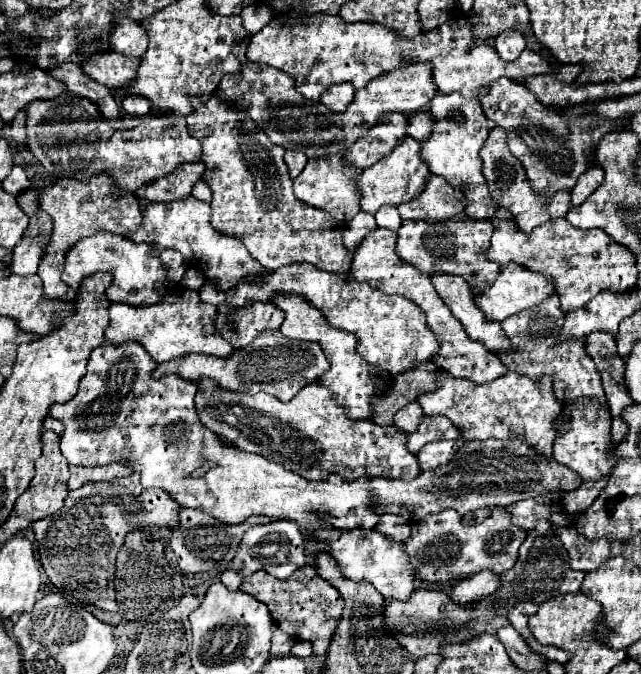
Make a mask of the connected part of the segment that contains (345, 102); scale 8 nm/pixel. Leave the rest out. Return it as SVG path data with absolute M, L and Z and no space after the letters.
M340 83L340 85L328 87L328 91L324 91L324 95L320 97L320 103L332 111L346 111L346 107L352 103L352 99L354 99L354 85Z

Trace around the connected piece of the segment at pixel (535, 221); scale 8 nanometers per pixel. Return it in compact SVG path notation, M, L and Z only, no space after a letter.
M496 127L490 131L488 139L486 139L486 145L482 147L480 151L480 157L484 161L482 165L482 173L486 177L486 183L488 183L488 189L490 189L490 195L492 195L492 201L496 205L502 205L504 209L508 209L516 221L516 225L524 231L524 233L532 233L534 227L550 221L550 219L556 219L556 217L566 217L568 209L572 207L570 205L570 191L560 191L558 195L554 195L552 203L546 203L540 195L536 195L530 187L530 181L526 177L526 171L524 167L520 165L520 161L508 151L508 145L506 145L506 135L504 135L504 129Z

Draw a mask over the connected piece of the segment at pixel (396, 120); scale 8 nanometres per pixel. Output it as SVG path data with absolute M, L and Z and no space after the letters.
M402 113L382 115L382 121L374 125L366 137L358 139L346 153L344 163L356 169L368 169L376 161L392 153L396 143L406 137L408 119Z

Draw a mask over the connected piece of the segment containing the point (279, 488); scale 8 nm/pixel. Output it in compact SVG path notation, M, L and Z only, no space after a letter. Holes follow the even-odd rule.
M104 341L100 347L96 347L88 359L88 371L84 375L84 379L80 381L80 389L76 393L74 399L70 399L68 403L62 403L62 405L54 405L50 409L50 415L58 421L62 421L64 425L64 437L62 437L62 455L68 459L68 463L72 465L88 465L88 467L94 467L94 465L108 465L108 463L124 463L126 467L132 467L132 471L138 471L140 477L142 477L142 487L160 487L164 491L168 491L182 507L194 507L194 509L202 509L210 515L214 515L216 519L220 519L222 523L230 523L230 525L238 525L242 523L246 517L250 515L266 515L270 519L290 519L290 521L296 521L300 525L306 525L310 521L316 521L318 519L318 513L326 513L330 515L330 525L336 527L336 529L374 529L378 519L384 515L384 513L394 513L394 515L402 515L406 517L408 521L414 521L414 519L422 519L424 515L430 515L430 513L440 513L444 509L454 509L458 511L460 515L464 513L470 513L470 511L476 511L476 509L482 509L482 507L508 507L516 501L522 501L522 499L534 499L534 497L542 497L546 493L560 493L560 491L572 491L572 489L578 489L582 485L582 479L568 467L556 463L556 461L548 461L548 459L542 459L540 453L532 451L532 445L524 443L524 439L488 439L484 443L464 443L458 451L456 451L456 459L452 459L452 463L444 465L444 467L436 467L432 471L420 471L420 475L414 479L414 481L400 481L400 479L386 479L386 477L360 477L360 479L354 479L354 481L348 481L340 475L330 475L328 479L324 481L310 481L310 479L304 479L284 467L280 467L278 463L272 463L260 455L254 455L254 453L246 453L246 451L240 451L238 447L226 447L224 443L220 443L220 439L208 431L200 421L198 421L198 415L196 415L196 407L194 407L194 395L198 391L198 385L192 383L192 381L186 381L186 379L180 379L178 375L164 375L164 379L152 379L152 371L156 371L156 363L152 363L152 359L148 359L148 353L144 351L144 347L140 347L140 343L120 343L120 347L116 347L114 343L108 343ZM204 461L212 461L216 467L212 467L204 477L200 479L194 479L192 473L204 463Z

